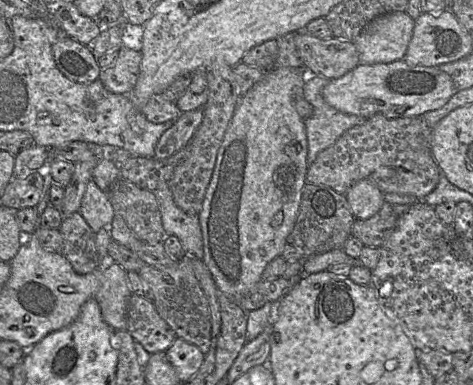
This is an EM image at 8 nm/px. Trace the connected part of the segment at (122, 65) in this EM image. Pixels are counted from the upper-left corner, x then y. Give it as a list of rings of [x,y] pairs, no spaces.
[[[121,47],[118,53],[111,66],[100,70],[99,80],[110,92],[129,95],[137,83],[142,56],[126,47]]]

